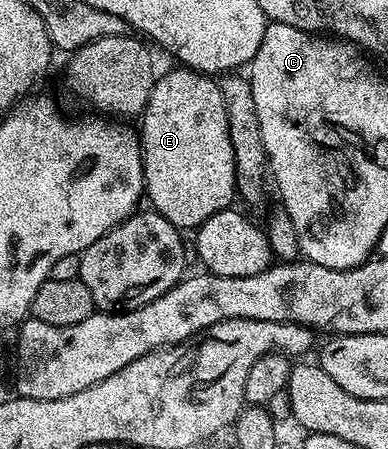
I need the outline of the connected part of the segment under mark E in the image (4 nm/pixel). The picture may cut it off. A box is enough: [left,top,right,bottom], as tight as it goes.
[139,66,237,230]

